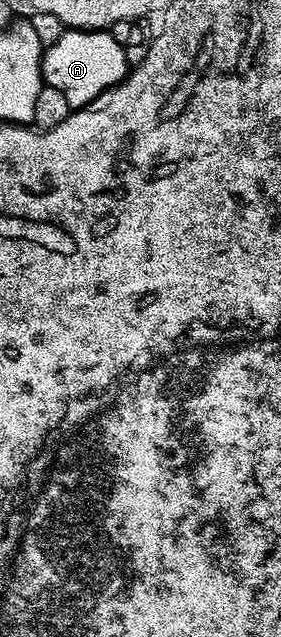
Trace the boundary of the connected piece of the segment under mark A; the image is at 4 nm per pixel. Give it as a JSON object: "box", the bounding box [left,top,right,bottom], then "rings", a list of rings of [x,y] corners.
{"box":[41,30,129,108],"rings":[[[64,30],[53,45],[44,50],[41,63],[42,80],[53,87],[67,99],[70,108],[86,108],[95,101],[99,94],[112,89],[118,82],[128,76],[129,64],[126,59],[124,44],[106,30]]]}

